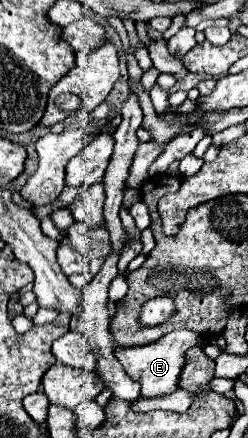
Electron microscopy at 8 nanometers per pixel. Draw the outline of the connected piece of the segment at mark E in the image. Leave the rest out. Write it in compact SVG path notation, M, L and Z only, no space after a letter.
M175 330L167 336L159 338L155 344L141 346L141 348L115 348L115 356L135 382L141 384L141 396L143 398L155 398L155 396L167 396L179 390L179 378L185 364L185 354L193 346L205 346L207 340L193 332L193 330Z

